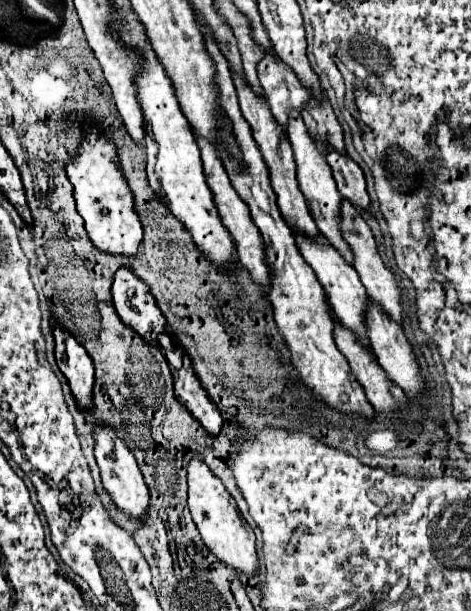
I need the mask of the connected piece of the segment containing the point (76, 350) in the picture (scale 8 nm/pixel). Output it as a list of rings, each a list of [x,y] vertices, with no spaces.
[[[60,324],[52,326],[52,334],[56,342],[54,354],[56,354],[56,364],[60,372],[68,378],[72,394],[76,396],[76,402],[82,408],[90,408],[92,384],[94,384],[94,366],[92,366],[90,354],[70,332],[64,332]]]

